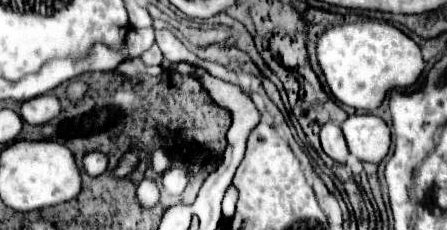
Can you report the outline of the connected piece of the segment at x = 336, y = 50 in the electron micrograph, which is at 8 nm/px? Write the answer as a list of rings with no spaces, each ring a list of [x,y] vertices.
[[[355,22],[333,26],[317,42],[317,58],[333,96],[355,108],[375,110],[391,90],[411,88],[425,70],[421,48],[401,30],[387,22]]]

